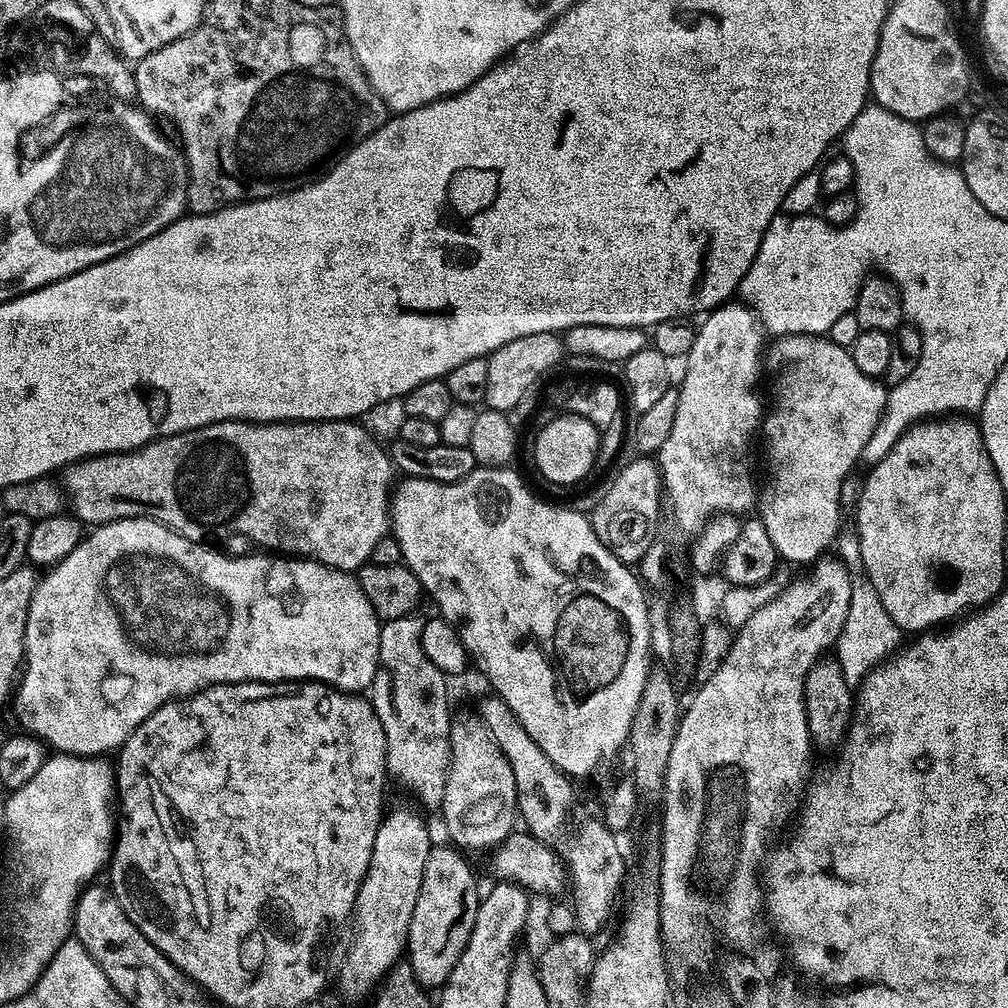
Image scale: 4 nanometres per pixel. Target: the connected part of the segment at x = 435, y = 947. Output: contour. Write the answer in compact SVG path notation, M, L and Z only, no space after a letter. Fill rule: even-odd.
M447 847L427 849L424 861L420 863L420 879L414 885L406 909L406 968L412 979L428 990L435 989L447 979L449 969L456 964L468 940L464 884L456 873L463 870L464 864L460 861L461 853L455 847Z

